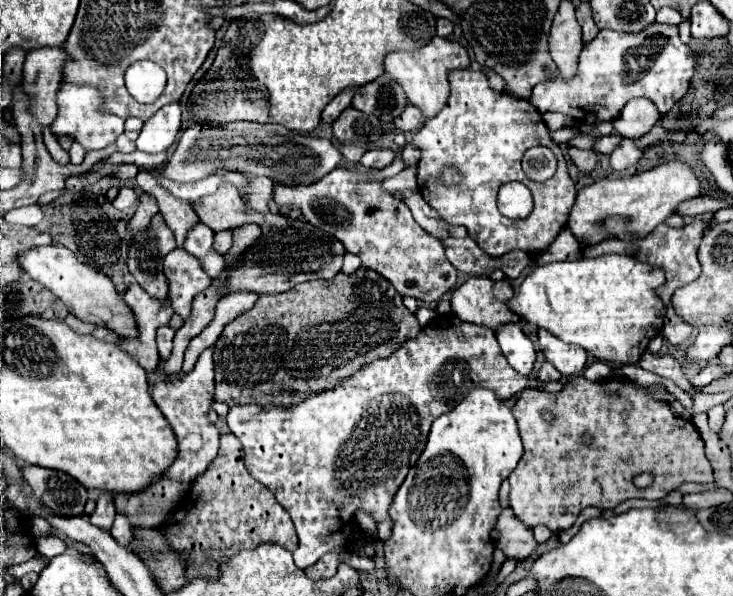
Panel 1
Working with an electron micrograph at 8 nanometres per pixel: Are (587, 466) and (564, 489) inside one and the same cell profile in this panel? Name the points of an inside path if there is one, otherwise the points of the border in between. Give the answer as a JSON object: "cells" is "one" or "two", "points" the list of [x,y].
{"cells":"one","points":[[584,487]]}

